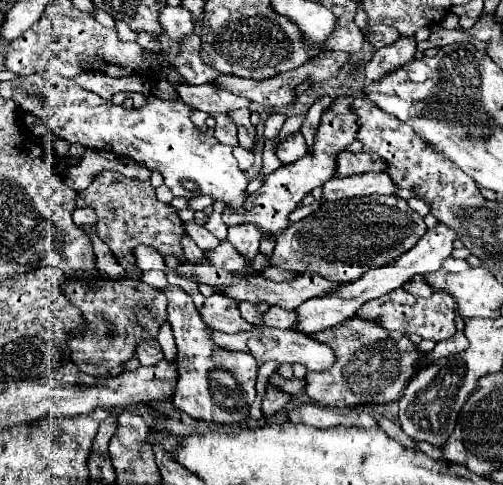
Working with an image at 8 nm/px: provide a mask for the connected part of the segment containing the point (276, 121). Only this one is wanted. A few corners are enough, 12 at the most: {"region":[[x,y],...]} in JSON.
{"region":[[281,113],[269,115],[263,135],[275,141],[285,119]]}

